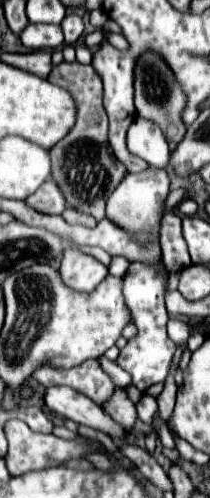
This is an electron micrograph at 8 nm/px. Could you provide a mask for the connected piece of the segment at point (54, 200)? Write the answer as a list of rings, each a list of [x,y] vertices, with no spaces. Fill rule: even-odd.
[[[47,181],[47,185],[41,185],[39,191],[35,191],[31,197],[27,197],[27,205],[33,205],[33,209],[49,215],[61,215],[67,207],[67,201],[55,185],[55,181]]]

